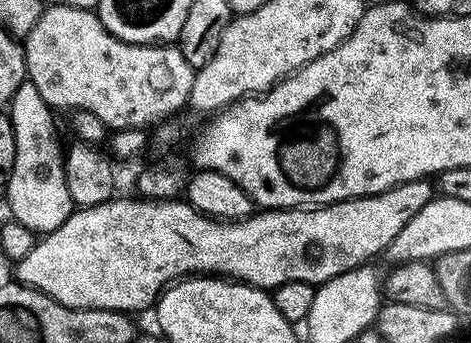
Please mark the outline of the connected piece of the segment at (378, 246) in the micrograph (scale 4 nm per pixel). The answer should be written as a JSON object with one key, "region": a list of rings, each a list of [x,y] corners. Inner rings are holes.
{"region":[[[419,180],[416,182],[401,182],[398,186],[393,186],[390,190],[385,190],[379,194],[366,194],[362,198],[349,198],[343,202],[334,202],[331,206],[316,206],[313,208],[291,208],[289,210],[276,210],[273,208],[262,208],[239,221],[223,221],[220,218],[210,217],[202,213],[186,200],[147,200],[141,196],[134,198],[111,197],[108,202],[101,202],[95,206],[84,206],[75,209],[72,214],[54,231],[39,237],[35,241],[32,252],[24,256],[24,260],[16,263],[17,281],[24,286],[31,286],[64,304],[68,308],[77,310],[121,310],[123,312],[135,312],[134,310],[146,310],[157,303],[161,293],[167,286],[177,283],[187,276],[225,276],[230,280],[237,280],[246,283],[247,286],[257,286],[259,288],[277,288],[289,282],[308,282],[311,284],[321,284],[333,277],[340,276],[350,269],[358,266],[365,266],[378,253],[386,252],[393,240],[399,235],[408,220],[416,215],[416,212],[424,208],[426,204],[435,197],[436,190],[429,181]]]}

